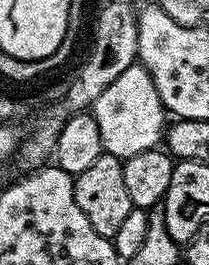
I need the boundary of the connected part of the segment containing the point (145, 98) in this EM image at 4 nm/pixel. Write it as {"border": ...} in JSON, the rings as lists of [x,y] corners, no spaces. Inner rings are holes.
{"border":[[[134,64],[130,68],[126,68],[126,72],[122,72],[122,76],[118,76],[118,80],[114,80],[114,84],[110,84],[110,88],[106,88],[106,92],[102,92],[102,96],[98,96],[98,100],[92,103],[90,113],[98,124],[104,153],[112,154],[121,160],[130,156],[138,156],[138,152],[155,150],[165,141],[166,111],[158,96],[158,88],[154,88],[154,80],[145,66]]]}

